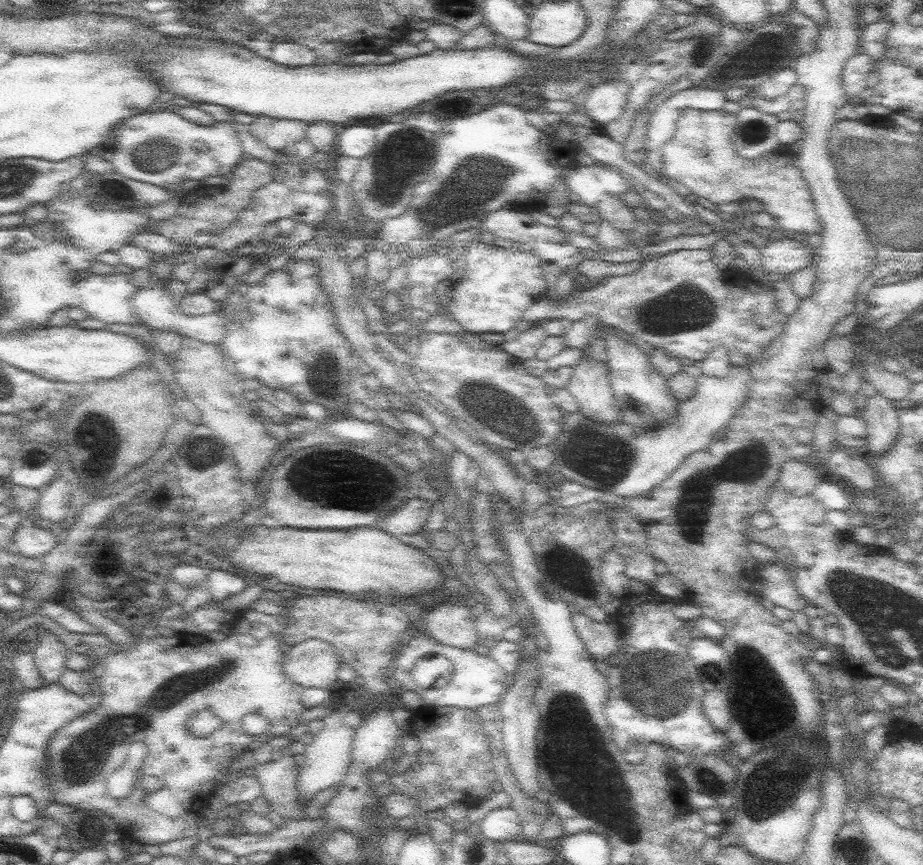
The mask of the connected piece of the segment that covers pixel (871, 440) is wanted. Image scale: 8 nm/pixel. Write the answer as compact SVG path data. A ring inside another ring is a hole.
M876 393L867 398L868 405L862 411L867 424L867 446L863 449L866 455L879 456L893 447L899 437L901 424L899 412L894 401Z

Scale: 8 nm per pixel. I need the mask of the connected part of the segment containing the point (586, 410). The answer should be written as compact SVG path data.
M582 349L586 357L574 366L568 390L576 399L579 410L590 420L602 424L623 421L620 407L612 388L607 361L597 361Z

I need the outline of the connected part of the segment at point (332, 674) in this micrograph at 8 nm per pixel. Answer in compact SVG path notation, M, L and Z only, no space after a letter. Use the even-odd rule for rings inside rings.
M320 639L291 647L284 659L286 676L304 688L328 688L336 682L341 661L337 650Z

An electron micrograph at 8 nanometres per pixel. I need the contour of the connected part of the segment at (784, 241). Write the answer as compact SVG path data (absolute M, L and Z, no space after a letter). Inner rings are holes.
M784 237L780 238L780 240L769 241L761 250L761 267L765 274L773 275L773 277L795 273L812 264L815 249L812 245L808 244L807 240L800 242L794 238Z

